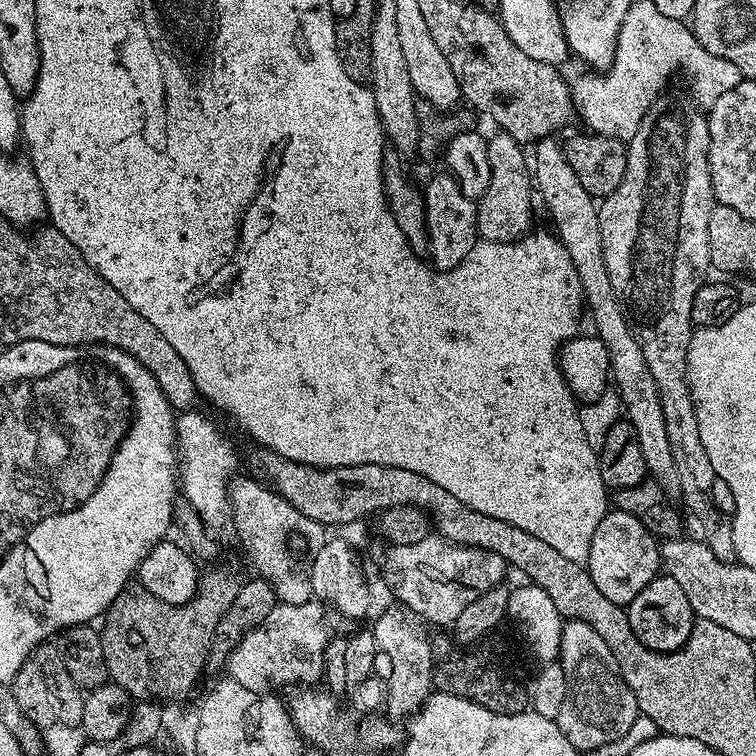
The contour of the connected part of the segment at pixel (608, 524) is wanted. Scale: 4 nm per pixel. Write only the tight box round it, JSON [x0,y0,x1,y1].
[586,510,661,606]

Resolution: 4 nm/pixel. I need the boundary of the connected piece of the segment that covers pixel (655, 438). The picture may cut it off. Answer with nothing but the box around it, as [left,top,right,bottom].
[530,138,679,490]

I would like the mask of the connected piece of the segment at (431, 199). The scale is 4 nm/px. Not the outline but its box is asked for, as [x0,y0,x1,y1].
[423,175,478,272]

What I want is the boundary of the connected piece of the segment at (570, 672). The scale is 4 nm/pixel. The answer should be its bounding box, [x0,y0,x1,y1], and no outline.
[555,620,640,754]

